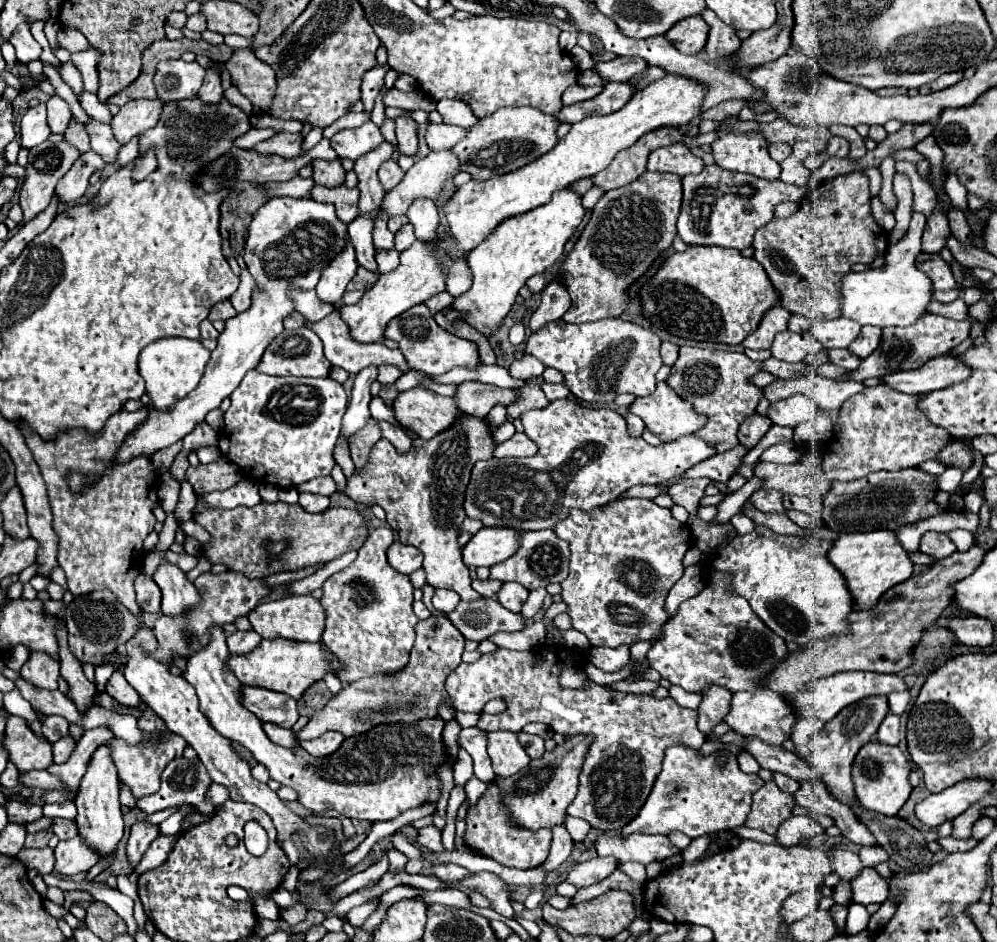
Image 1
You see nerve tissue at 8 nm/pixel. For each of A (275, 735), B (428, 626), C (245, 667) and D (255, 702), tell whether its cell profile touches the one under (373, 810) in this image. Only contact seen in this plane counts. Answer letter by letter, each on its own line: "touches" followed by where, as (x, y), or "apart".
A: touches (273, 741)
B: touches (391, 722)
C: touches (232, 672)
D: touches (248, 708)

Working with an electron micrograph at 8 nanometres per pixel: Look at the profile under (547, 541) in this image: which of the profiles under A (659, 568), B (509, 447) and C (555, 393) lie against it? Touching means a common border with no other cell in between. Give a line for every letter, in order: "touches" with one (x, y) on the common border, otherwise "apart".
A: touches (570, 553)
B: apart
C: apart

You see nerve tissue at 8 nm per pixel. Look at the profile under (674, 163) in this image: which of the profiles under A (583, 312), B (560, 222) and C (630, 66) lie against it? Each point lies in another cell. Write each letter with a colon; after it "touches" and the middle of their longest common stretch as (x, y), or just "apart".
A: touches (665, 172)
B: apart
C: apart

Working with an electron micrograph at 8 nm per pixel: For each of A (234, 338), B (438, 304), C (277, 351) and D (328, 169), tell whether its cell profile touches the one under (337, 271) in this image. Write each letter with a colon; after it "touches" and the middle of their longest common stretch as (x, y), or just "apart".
A: touches (330, 261)
B: apart
C: apart
D: apart

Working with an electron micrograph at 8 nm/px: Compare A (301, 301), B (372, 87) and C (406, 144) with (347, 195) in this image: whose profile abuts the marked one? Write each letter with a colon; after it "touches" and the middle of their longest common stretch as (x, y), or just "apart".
A: apart
B: apart
C: apart

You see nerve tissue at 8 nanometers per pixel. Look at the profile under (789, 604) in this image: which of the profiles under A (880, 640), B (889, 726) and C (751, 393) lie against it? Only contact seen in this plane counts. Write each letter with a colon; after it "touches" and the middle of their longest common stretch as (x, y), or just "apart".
A: touches (833, 636)
B: apart
C: apart

